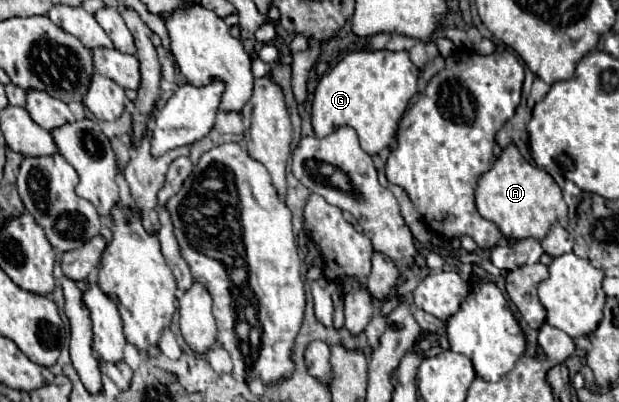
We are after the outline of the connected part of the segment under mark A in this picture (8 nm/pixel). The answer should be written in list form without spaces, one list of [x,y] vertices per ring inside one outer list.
[[[515,145],[503,149],[493,167],[479,177],[475,187],[475,203],[481,217],[491,221],[507,239],[533,237],[541,241],[547,237],[553,221],[567,215],[561,187],[547,171],[527,163]]]

